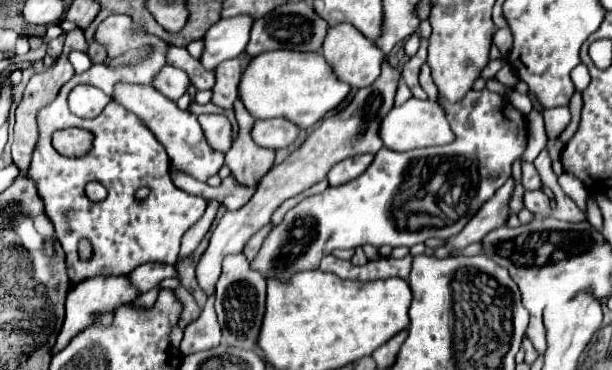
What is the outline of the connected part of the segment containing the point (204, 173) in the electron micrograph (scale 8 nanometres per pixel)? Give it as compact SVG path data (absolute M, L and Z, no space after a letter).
M123 81L115 83L113 99L119 101L125 109L133 111L151 129L151 133L165 147L173 169L183 171L197 181L207 181L211 175L215 175L223 167L225 155L207 143L197 117L191 115L189 111L181 111L175 101L167 99L151 85L133 85L133 83L123 83Z

